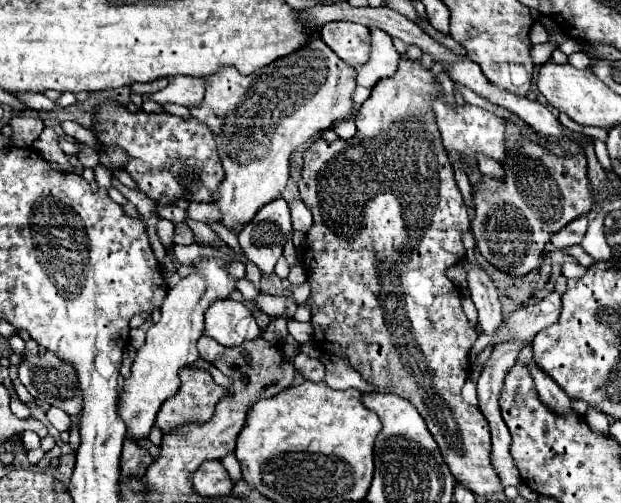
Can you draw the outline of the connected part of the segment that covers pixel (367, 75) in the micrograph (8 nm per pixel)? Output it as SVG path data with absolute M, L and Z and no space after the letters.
M371 30L371 58L367 64L357 68L355 82L365 88L373 88L381 78L393 76L397 70L399 52L395 50L391 36L383 30Z

